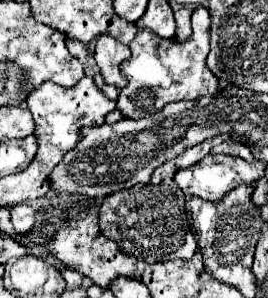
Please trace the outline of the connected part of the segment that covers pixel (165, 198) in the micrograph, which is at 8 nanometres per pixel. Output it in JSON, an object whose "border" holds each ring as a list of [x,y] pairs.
{"border":[[[229,136],[209,138],[201,144],[185,150],[175,160],[169,160],[163,166],[159,166],[147,184],[135,184],[133,188],[119,190],[119,192],[105,196],[101,210],[99,210],[101,232],[107,238],[113,238],[121,246],[123,252],[143,258],[149,264],[161,262],[161,260],[173,260],[173,258],[183,258],[183,260],[193,258],[193,254],[197,252],[193,222],[191,222],[191,214],[187,212],[187,206],[185,206],[185,202],[187,202],[185,194],[173,182],[173,174],[177,168],[193,166],[203,156],[207,156],[213,146],[221,144],[227,138]]]}

